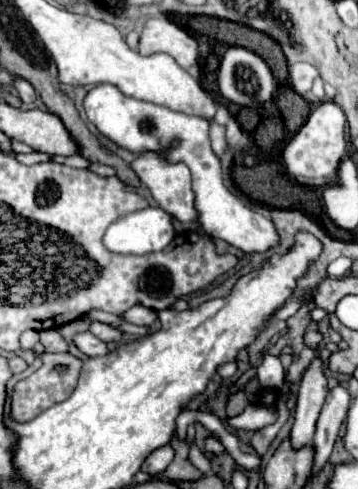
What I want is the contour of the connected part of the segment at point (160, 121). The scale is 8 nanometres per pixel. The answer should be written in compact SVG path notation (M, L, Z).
M109 83L93 87L83 107L87 111L89 121L97 127L97 131L111 139L115 145L141 155L147 151L161 153L169 163L185 163L191 171L191 187L195 195L195 211L197 221L201 227L217 239L227 241L229 245L245 251L267 251L279 243L279 235L271 223L271 219L255 213L251 207L247 207L242 198L233 195L225 183L223 183L223 171L221 171L221 159L213 153L209 143L209 123L205 119L185 115L179 111L171 111L163 105L155 105L149 101L139 101L133 97L125 97L117 87L111 87Z

